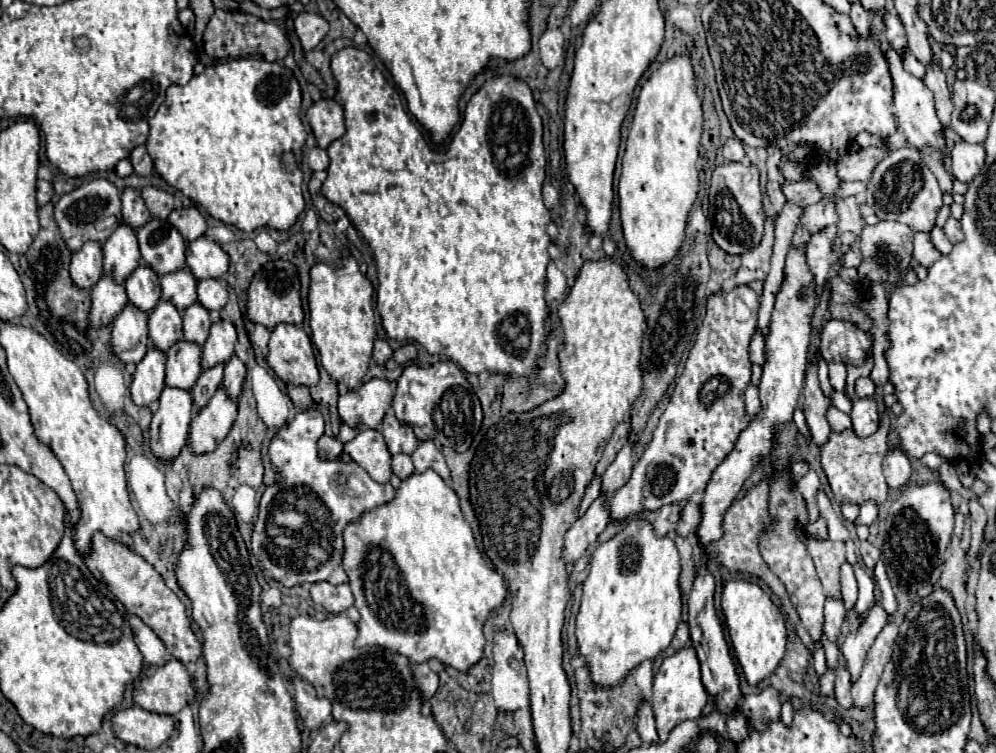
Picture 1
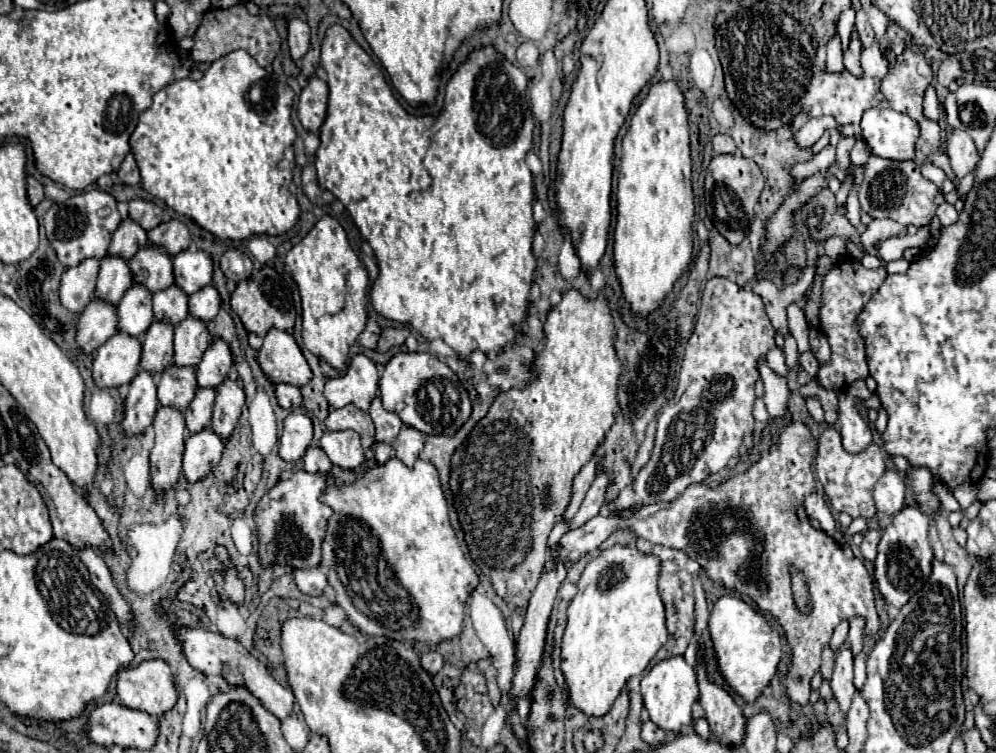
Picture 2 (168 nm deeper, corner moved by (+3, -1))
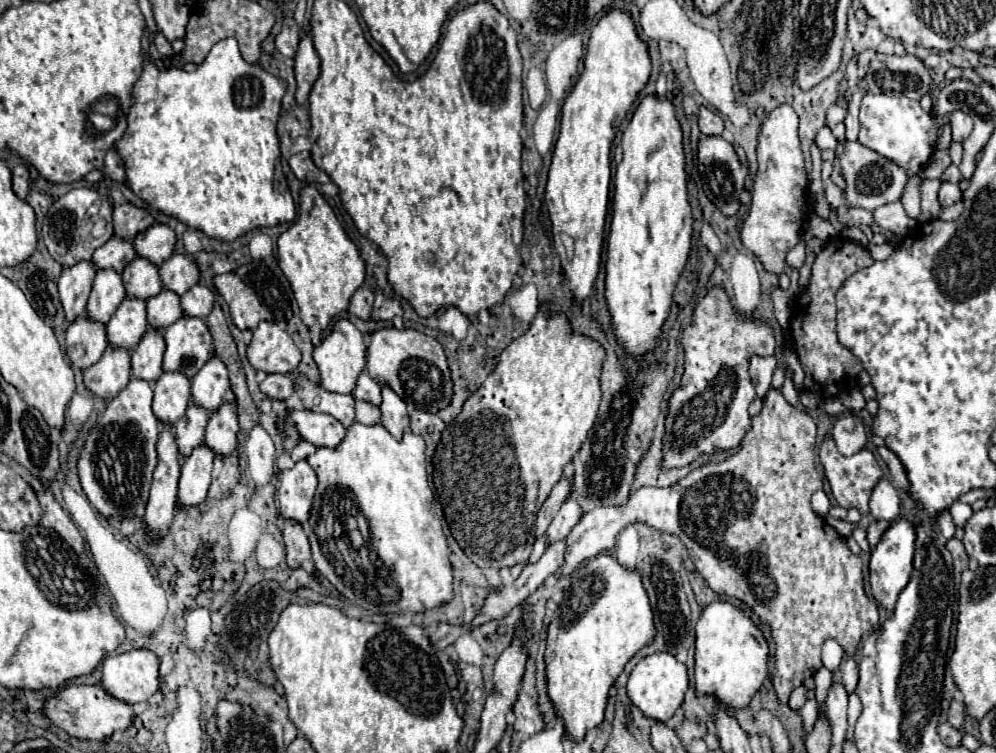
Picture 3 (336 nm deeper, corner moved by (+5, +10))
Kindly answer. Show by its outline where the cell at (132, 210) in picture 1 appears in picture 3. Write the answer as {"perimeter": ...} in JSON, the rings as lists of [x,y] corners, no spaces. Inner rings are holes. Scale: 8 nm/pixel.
{"perimeter":[[[111,237],[103,247],[99,247],[93,253],[93,263],[95,269],[103,269],[103,267],[111,267],[113,271],[123,271],[123,267],[127,263],[131,263],[131,259],[135,259],[135,249],[131,245],[131,241],[127,239],[117,239]]]}

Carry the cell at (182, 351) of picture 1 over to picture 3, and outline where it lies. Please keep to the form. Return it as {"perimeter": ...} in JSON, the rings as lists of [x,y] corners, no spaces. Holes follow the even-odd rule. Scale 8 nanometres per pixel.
{"perimeter":[[[163,373],[159,381],[155,381],[153,391],[153,413],[161,423],[173,425],[185,415],[191,399],[191,385],[183,373]]]}

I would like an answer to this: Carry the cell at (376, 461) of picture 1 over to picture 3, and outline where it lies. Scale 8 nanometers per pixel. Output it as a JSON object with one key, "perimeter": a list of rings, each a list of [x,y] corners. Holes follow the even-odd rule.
{"perimeter":[[[289,409],[289,417],[293,419],[301,439],[313,443],[315,447],[335,447],[345,437],[345,427],[337,419],[331,419],[331,415]]]}

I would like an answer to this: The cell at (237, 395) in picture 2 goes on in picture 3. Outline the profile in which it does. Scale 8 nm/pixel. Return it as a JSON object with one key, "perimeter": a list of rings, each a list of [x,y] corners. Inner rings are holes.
{"perimeter":[[[225,401],[209,419],[205,445],[217,457],[227,457],[237,447],[237,431],[237,407],[233,401]]]}

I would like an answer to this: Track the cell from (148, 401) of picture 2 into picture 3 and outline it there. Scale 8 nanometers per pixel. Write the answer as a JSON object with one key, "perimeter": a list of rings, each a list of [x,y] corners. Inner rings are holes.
{"perimeter":[[[131,377],[129,385],[107,403],[105,413],[99,417],[97,425],[87,433],[83,439],[83,449],[77,459],[77,471],[81,487],[89,499],[89,503],[99,511],[99,515],[107,517],[109,521],[119,521],[125,517],[137,517],[139,509],[147,505],[149,487],[153,479],[153,471],[157,467],[157,437],[159,437],[159,421],[151,411],[153,403],[153,389],[147,381]]]}

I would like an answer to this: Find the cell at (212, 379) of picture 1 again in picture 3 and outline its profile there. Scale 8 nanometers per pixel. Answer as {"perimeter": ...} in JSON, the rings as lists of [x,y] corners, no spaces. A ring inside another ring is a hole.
{"perimeter":[[[191,403],[185,415],[175,423],[175,429],[177,429],[175,443],[179,447],[181,457],[189,457],[191,451],[203,443],[207,421],[209,421],[209,413]]]}

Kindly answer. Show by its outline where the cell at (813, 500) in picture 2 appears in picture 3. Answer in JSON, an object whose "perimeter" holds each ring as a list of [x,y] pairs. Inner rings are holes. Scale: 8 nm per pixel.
{"perimeter":[[[819,489],[819,491],[813,493],[813,497],[811,497],[811,507],[813,507],[813,511],[815,511],[817,515],[821,515],[821,517],[827,517],[827,515],[829,515],[831,503],[829,503],[829,497],[825,495],[823,489]]]}

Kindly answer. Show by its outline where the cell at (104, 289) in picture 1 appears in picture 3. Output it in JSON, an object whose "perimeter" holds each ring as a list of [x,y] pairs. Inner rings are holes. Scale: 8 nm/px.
{"perimeter":[[[81,317],[69,325],[65,343],[69,361],[79,369],[87,369],[97,363],[109,345],[105,325],[89,321],[87,317]]]}

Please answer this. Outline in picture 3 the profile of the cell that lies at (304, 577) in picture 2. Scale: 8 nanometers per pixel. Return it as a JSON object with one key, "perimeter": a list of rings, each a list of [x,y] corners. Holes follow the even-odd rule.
{"perimeter":[[[285,519],[281,525],[281,533],[283,533],[283,543],[287,547],[287,565],[299,567],[301,561],[311,557],[309,541],[303,527],[295,523],[295,519]]]}

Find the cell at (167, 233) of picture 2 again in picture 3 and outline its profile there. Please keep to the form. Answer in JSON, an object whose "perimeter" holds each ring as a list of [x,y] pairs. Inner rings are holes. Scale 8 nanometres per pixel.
{"perimeter":[[[155,223],[147,231],[135,237],[135,253],[143,255],[143,259],[151,259],[151,263],[163,263],[173,255],[175,249],[175,233],[167,225]]]}

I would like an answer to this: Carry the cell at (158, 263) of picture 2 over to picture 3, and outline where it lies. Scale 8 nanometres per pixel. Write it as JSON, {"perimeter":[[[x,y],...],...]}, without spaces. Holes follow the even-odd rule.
{"perimeter":[[[135,257],[123,271],[123,285],[127,295],[131,295],[131,299],[149,299],[151,295],[157,295],[161,291],[161,277],[159,277],[159,269],[143,259],[143,257]]]}

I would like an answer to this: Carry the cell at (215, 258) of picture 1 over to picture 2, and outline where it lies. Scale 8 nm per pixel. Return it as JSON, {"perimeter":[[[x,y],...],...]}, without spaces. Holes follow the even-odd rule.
{"perimeter":[[[183,250],[173,258],[175,284],[187,294],[197,292],[201,286],[211,284],[213,280],[213,260],[203,250]]]}

